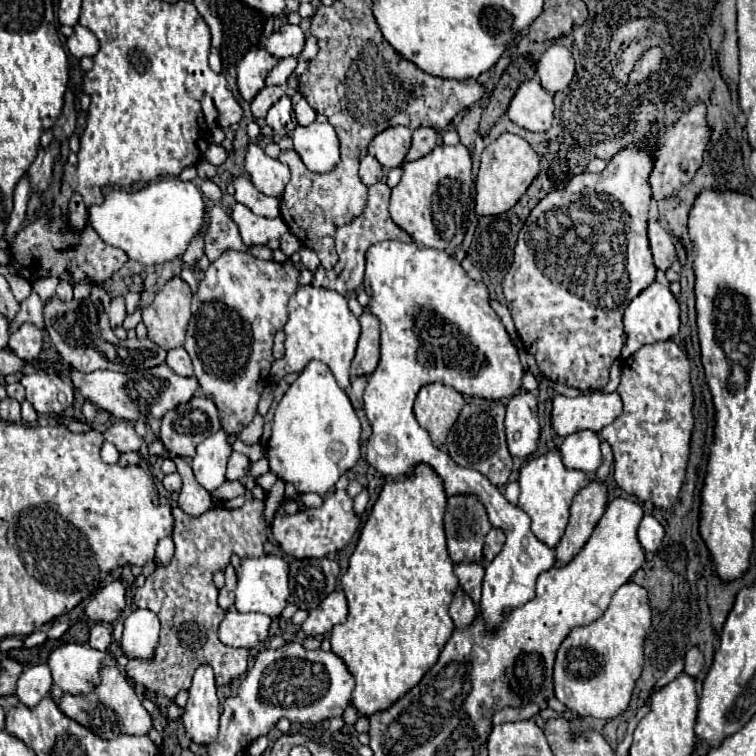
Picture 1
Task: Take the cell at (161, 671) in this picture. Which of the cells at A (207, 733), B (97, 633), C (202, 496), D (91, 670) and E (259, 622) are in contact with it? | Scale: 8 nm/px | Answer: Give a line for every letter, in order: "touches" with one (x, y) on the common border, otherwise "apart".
A: touches (196, 670)
B: apart
C: touches (192, 515)
D: apart
E: touches (225, 643)

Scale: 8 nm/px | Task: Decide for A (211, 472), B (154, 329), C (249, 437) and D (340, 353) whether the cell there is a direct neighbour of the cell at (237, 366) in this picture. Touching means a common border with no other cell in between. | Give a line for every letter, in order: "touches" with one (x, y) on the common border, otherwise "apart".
A: touches (226, 433)
B: touches (188, 320)
C: touches (247, 425)
D: touches (287, 307)

